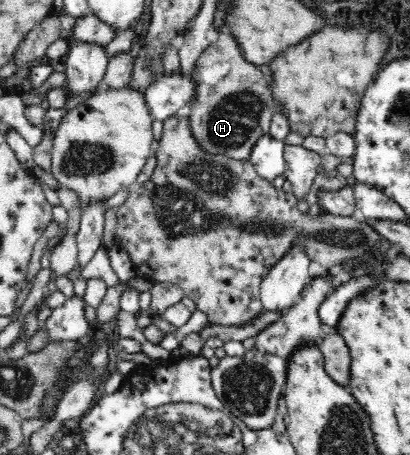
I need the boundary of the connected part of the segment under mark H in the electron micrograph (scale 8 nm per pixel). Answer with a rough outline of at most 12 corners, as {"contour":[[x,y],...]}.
{"contour":[[221,31],[190,72],[207,154],[250,160],[275,101]]}

